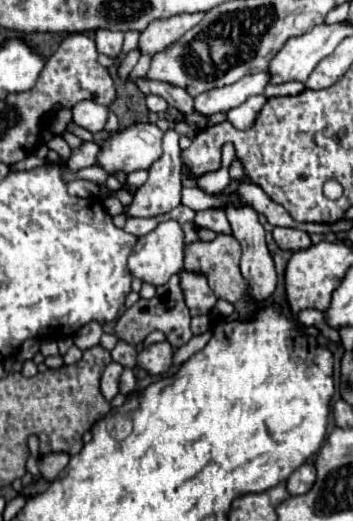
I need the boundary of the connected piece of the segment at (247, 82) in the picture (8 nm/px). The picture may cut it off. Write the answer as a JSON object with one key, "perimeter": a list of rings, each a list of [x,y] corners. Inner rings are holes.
{"perimeter":[[[265,72],[249,74],[247,78],[241,78],[231,86],[223,86],[223,88],[215,88],[199,94],[195,98],[195,110],[207,116],[213,116],[217,112],[229,112],[231,108],[237,108],[239,104],[243,104],[249,96],[263,94],[267,84],[269,84],[269,74]]]}

